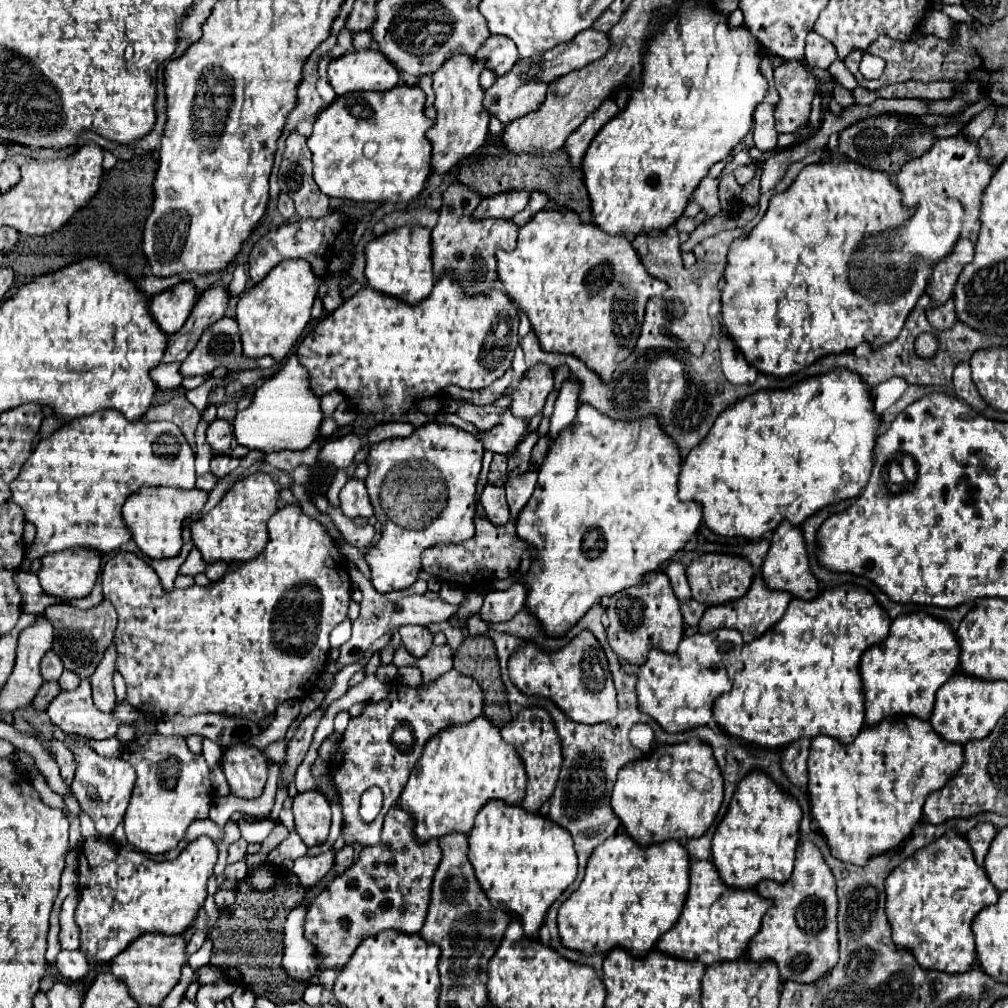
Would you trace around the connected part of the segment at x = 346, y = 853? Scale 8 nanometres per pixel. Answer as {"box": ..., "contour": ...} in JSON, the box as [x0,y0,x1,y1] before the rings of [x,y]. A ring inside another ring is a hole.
{"box":[335,846,355,874],"contour":[[[343,846],[337,856],[335,856],[335,868],[337,868],[337,874],[343,872],[343,868],[351,866],[353,864],[353,858],[355,858],[355,850],[353,846]]]}

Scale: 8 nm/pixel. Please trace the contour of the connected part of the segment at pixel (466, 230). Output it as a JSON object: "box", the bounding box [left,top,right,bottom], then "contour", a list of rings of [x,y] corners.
{"box":[431,182,519,294],"contour":[[[453,182],[447,192],[443,194],[443,206],[439,210],[439,220],[435,228],[431,230],[431,242],[433,242],[433,266],[435,276],[439,278],[445,270],[453,270],[467,294],[479,294],[489,292],[491,282],[495,278],[497,270],[497,248],[513,250],[519,234],[519,226],[513,220],[503,218],[487,218],[477,220],[473,218],[475,208],[483,200],[483,194],[473,190],[471,186],[465,186],[461,182]]]}

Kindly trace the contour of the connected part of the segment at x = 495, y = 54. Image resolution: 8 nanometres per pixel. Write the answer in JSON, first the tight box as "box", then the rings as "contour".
{"box":[475,36,519,76],"contour":[[[489,36],[475,54],[479,60],[487,58],[487,68],[495,70],[497,76],[509,72],[519,60],[517,46],[507,36]]]}

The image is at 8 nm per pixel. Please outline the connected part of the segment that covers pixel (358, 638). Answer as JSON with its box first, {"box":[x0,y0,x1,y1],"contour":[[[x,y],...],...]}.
{"box":[335,562,457,672],"contour":[[[349,562],[349,576],[351,576],[351,582],[361,590],[363,594],[363,600],[361,600],[361,614],[359,618],[353,622],[353,634],[351,638],[341,646],[341,654],[339,658],[335,660],[337,665],[337,672],[343,670],[345,666],[349,664],[355,664],[359,662],[367,648],[379,638],[383,636],[385,632],[391,632],[403,624],[431,624],[431,622],[447,622],[447,618],[451,618],[455,612],[457,612],[457,606],[455,604],[449,604],[449,602],[443,602],[443,600],[429,600],[427,596],[423,594],[409,594],[409,596],[403,596],[399,598],[397,602],[389,602],[385,600],[375,588],[373,584],[361,574],[361,570],[355,566],[355,562]]]}

